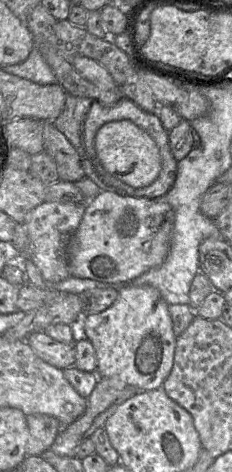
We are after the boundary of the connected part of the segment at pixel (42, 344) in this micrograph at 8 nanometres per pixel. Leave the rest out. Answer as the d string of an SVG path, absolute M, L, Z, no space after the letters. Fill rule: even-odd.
M32 331L25 341L34 353L43 361L59 369L74 366L75 348L74 344L56 341L46 335L44 331Z

